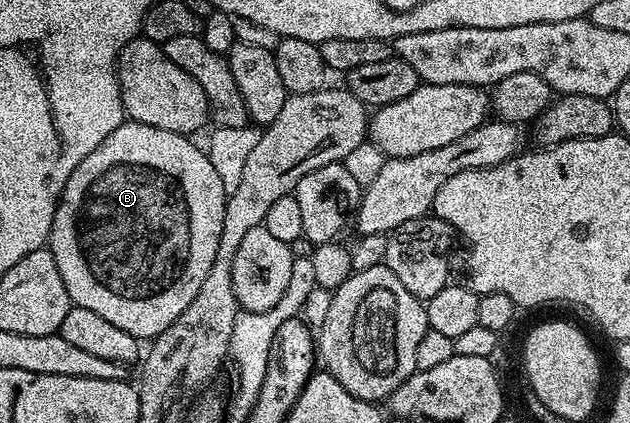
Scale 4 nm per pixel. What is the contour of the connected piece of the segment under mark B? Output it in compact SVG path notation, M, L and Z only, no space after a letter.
M127 121L121 123L76 169L72 169L72 177L64 185L62 195L58 198L58 208L52 217L52 229L50 230L50 242L48 250L52 257L56 257L56 269L60 269L60 277L64 277L64 289L68 289L68 297L71 304L84 309L92 309L104 321L117 325L124 329L134 339L139 341L153 341L188 305L192 305L192 297L200 290L204 277L208 277L208 269L212 269L212 261L216 261L216 249L220 245L220 229L224 225L224 209L226 208L227 191L220 177L216 173L212 161L206 156L201 146L194 144L193 138L181 135L180 133L168 133L168 129L156 129L152 125Z

